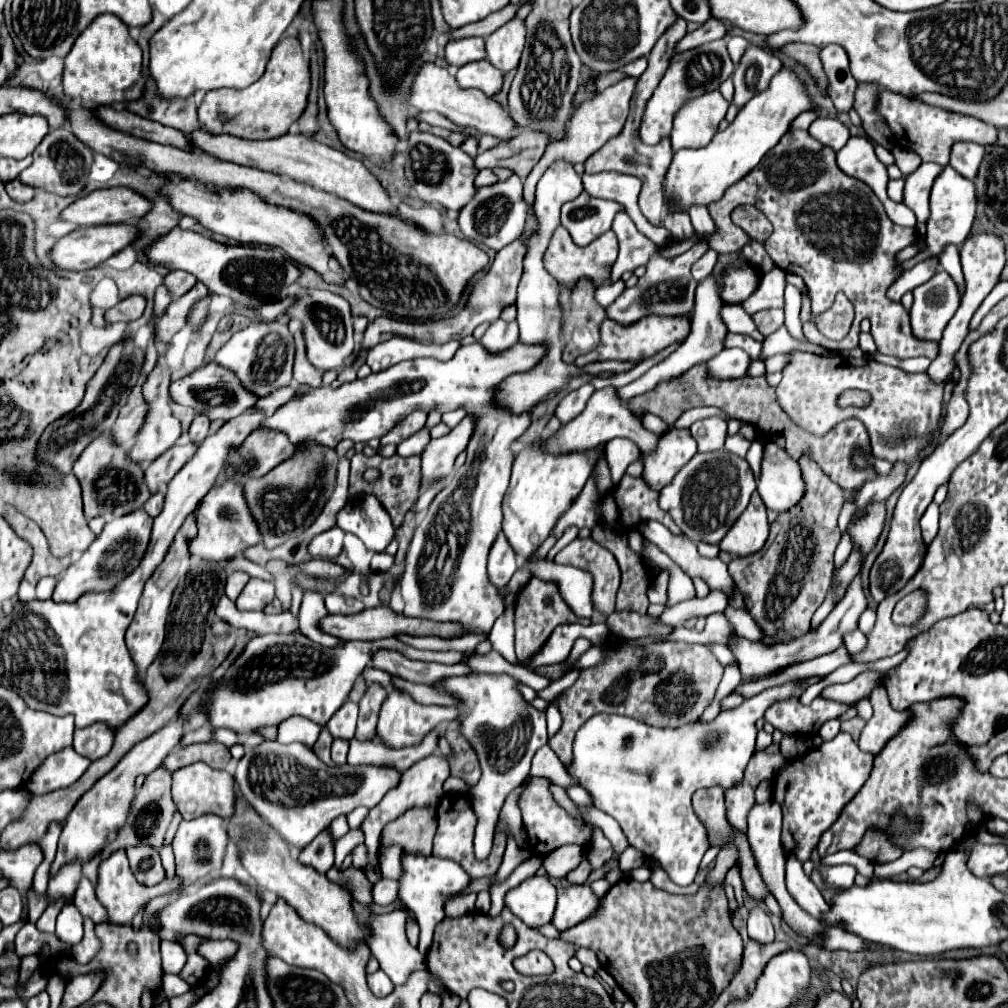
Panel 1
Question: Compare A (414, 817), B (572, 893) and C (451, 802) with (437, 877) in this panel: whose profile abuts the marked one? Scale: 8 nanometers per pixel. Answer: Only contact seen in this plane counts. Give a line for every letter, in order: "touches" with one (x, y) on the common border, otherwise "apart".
A: touches (417, 852)
B: apart
C: touches (455, 862)

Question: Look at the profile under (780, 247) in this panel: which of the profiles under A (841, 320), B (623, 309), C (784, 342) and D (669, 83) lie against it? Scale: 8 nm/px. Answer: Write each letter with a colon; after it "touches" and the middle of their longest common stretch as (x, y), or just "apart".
A: touches (845, 335)
B: touches (685, 251)
C: touches (820, 345)
D: apart

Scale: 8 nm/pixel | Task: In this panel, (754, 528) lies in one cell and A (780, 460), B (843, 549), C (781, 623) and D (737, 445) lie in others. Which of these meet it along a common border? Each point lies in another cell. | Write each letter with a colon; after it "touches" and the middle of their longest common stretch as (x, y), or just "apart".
A: touches (761, 499)
B: apart
C: touches (760, 548)
D: apart

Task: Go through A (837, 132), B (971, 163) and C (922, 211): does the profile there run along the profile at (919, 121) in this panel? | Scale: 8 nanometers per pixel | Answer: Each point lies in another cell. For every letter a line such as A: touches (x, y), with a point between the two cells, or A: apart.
A: apart
B: touches (958, 142)
C: touches (934, 162)

